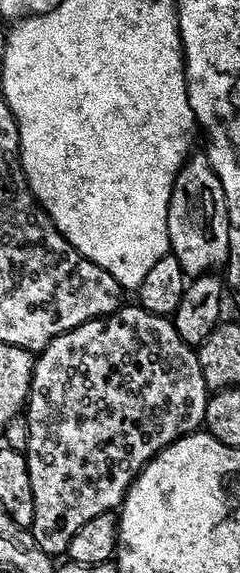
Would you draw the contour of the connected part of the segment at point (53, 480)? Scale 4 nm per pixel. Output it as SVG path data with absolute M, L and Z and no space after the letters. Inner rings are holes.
M124 303L119 306L118 311L110 313L108 317L86 321L81 323L81 327L73 327L67 333L57 335L57 339L53 339L36 356L31 376L31 390L25 406L29 427L25 456L29 467L29 483L33 483L33 523L29 528L33 539L37 539L37 547L52 555L66 554L69 539L73 539L73 535L77 535L77 531L81 531L81 527L85 527L89 519L118 510L123 504L127 488L135 480L135 474L140 473L169 443L173 443L178 437L196 432L203 425L208 396L205 375L201 375L199 354L192 346L186 345L181 335L177 335L174 320L170 316L151 314L138 303Z

